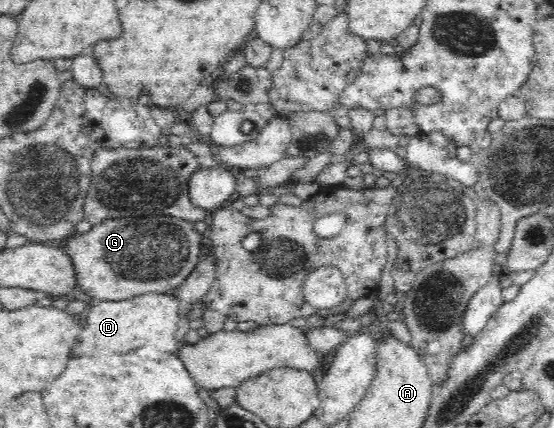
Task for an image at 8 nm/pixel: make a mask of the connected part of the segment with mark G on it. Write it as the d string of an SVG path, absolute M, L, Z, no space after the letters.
M170 216L124 218L105 221L92 227L87 233L69 238L62 248L75 263L79 287L87 295L102 301L120 302L144 294L170 294L191 276L201 262L202 234L194 228L194 223Z

